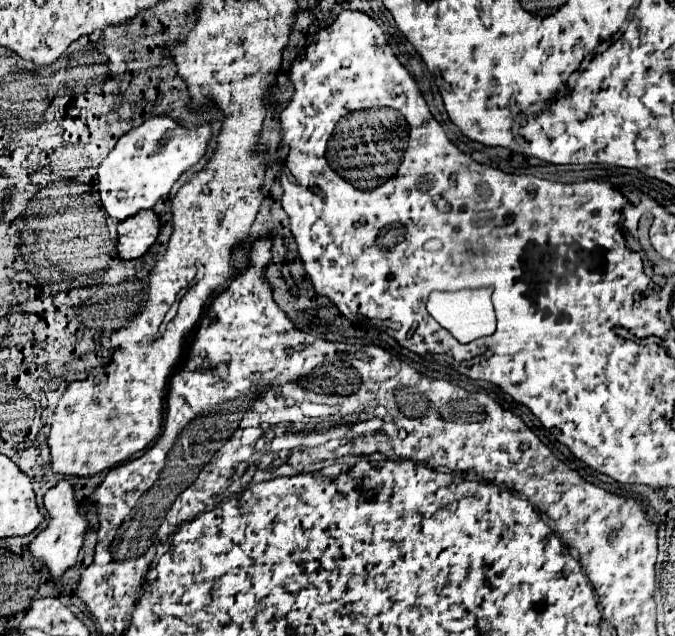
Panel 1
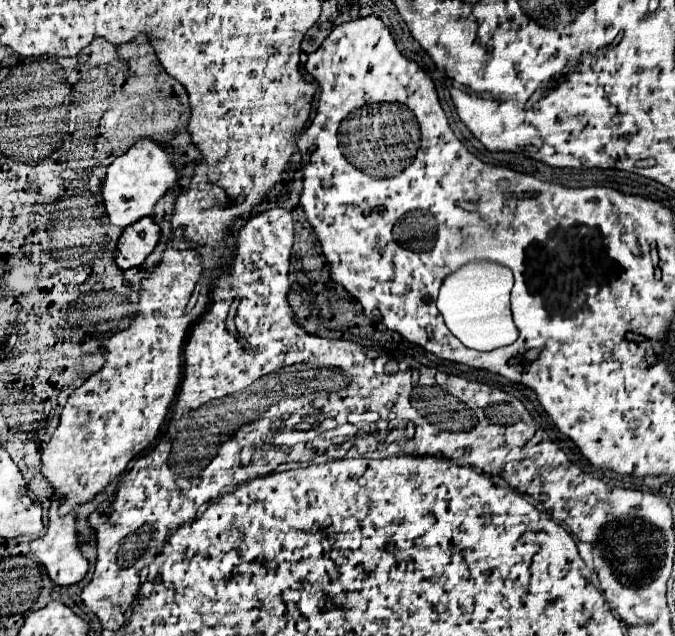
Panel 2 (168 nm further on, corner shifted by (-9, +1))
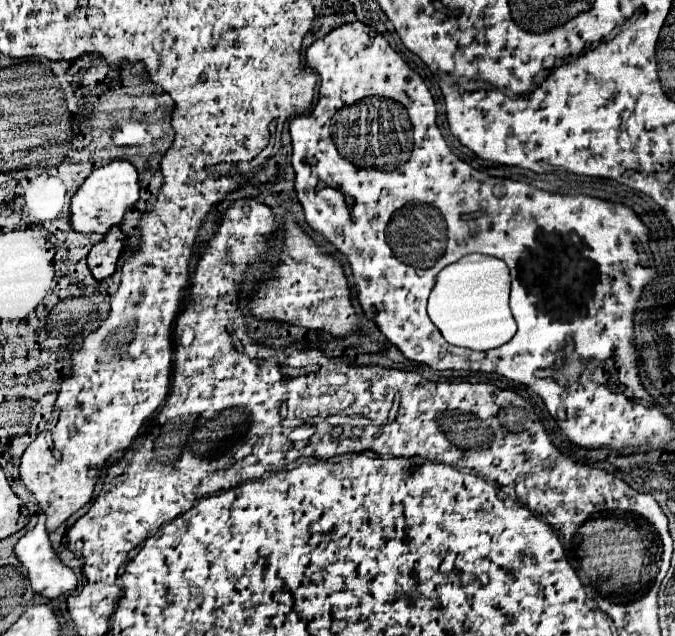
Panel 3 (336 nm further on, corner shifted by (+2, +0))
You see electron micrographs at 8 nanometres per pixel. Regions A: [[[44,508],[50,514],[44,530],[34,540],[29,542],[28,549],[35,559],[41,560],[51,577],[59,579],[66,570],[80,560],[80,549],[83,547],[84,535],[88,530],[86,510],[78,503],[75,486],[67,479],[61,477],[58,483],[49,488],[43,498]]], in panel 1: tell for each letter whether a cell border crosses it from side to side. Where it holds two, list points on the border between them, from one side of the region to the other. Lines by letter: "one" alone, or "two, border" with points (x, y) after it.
A: one

